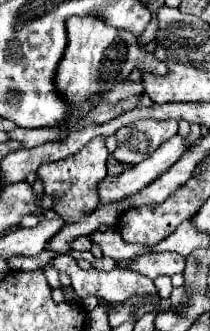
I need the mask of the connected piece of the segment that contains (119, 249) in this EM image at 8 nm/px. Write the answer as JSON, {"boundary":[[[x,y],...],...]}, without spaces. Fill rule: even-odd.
{"boundary":[[[108,228],[106,232],[94,232],[90,238],[92,238],[92,242],[96,242],[102,248],[104,256],[114,258],[116,262],[140,256],[142,252],[152,248],[152,246],[146,246],[146,244],[128,244],[128,242],[124,242],[124,238],[120,238],[118,228]]]}

